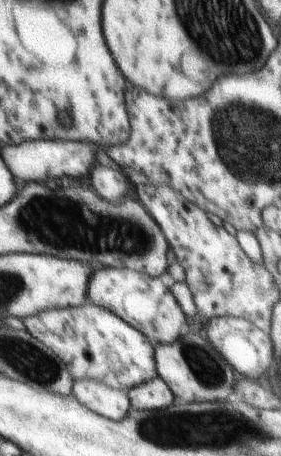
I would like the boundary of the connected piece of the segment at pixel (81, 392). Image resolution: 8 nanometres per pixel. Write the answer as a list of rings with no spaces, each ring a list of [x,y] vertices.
[[[94,378],[75,380],[74,393],[90,409],[113,420],[123,420],[134,406],[128,391],[118,390],[108,382]]]

